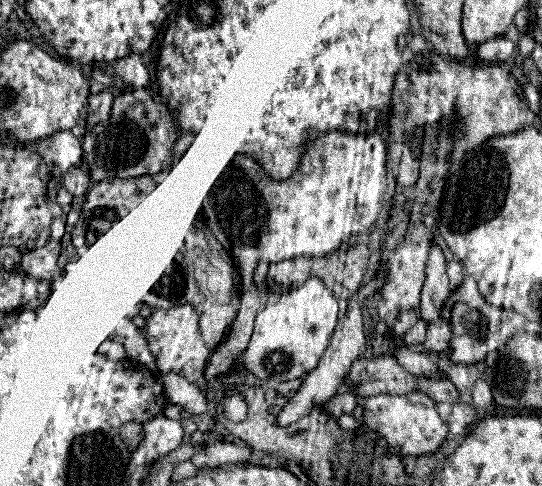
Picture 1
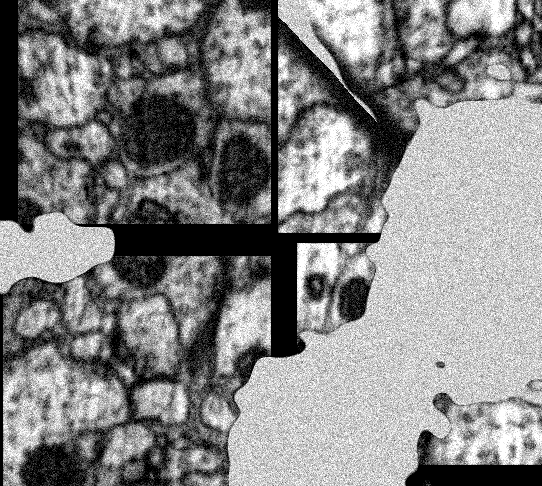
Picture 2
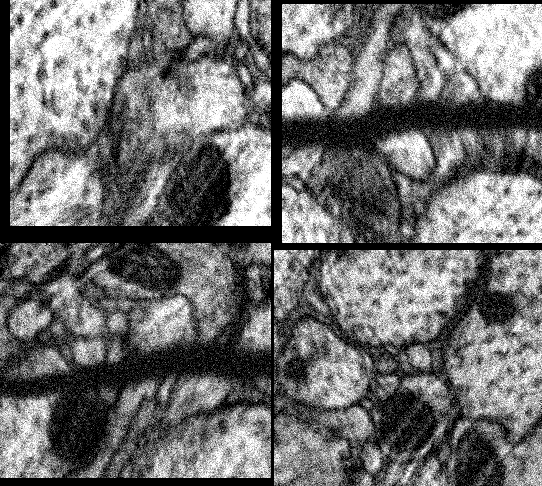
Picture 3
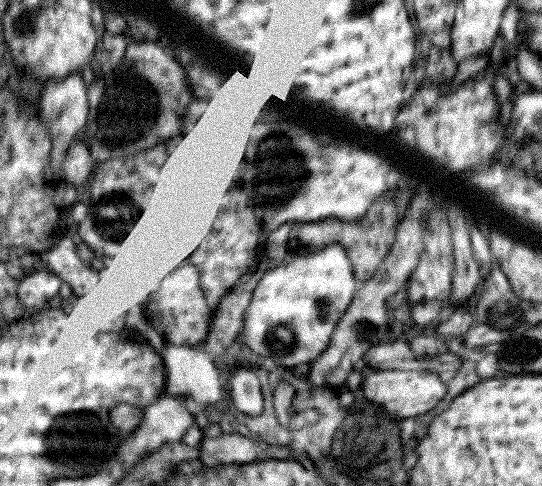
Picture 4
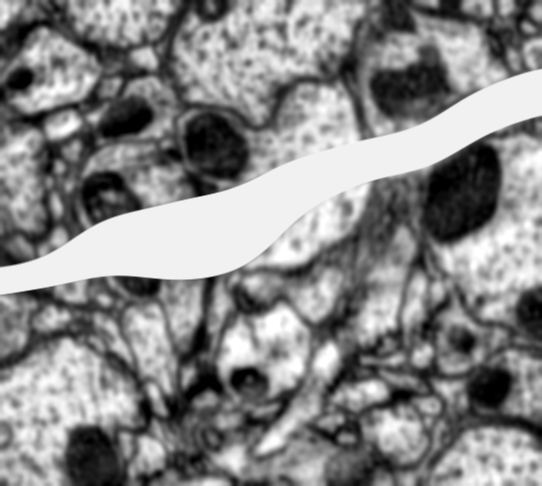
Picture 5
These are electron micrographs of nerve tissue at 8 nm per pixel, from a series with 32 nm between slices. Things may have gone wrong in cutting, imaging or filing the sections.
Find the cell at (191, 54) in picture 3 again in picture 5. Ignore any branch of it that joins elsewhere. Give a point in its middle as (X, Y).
(481, 6)

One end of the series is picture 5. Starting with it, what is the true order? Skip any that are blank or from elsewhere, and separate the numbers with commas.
5, 1, 4, 3, 2

